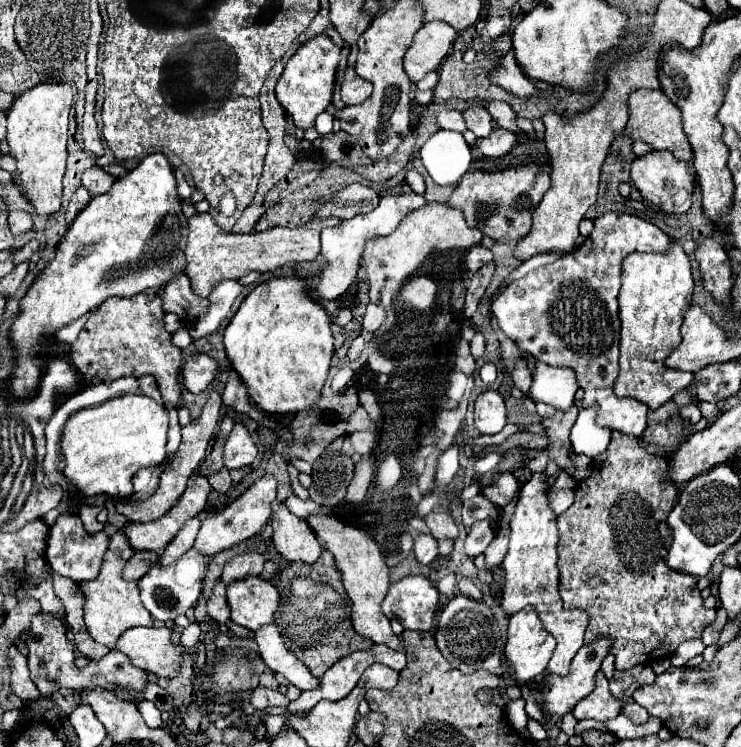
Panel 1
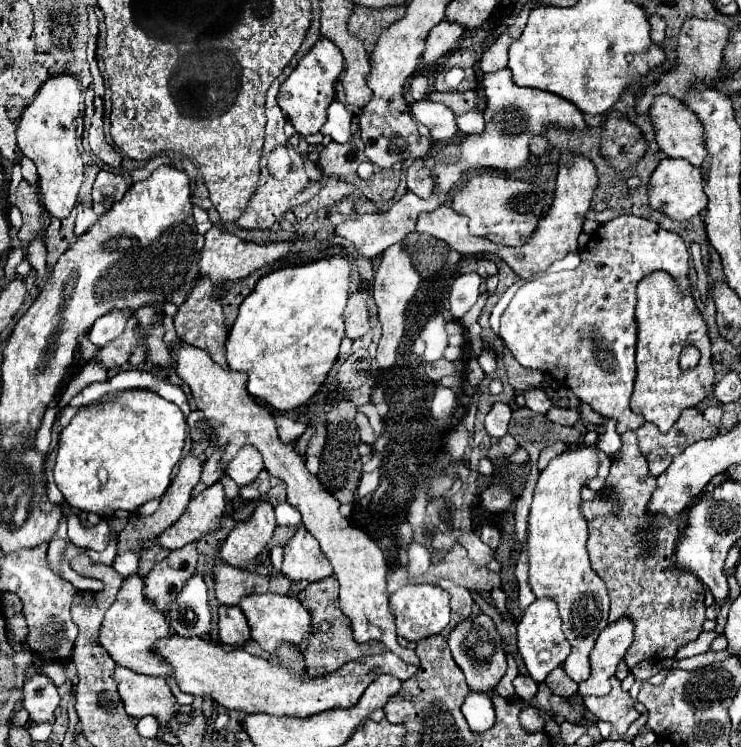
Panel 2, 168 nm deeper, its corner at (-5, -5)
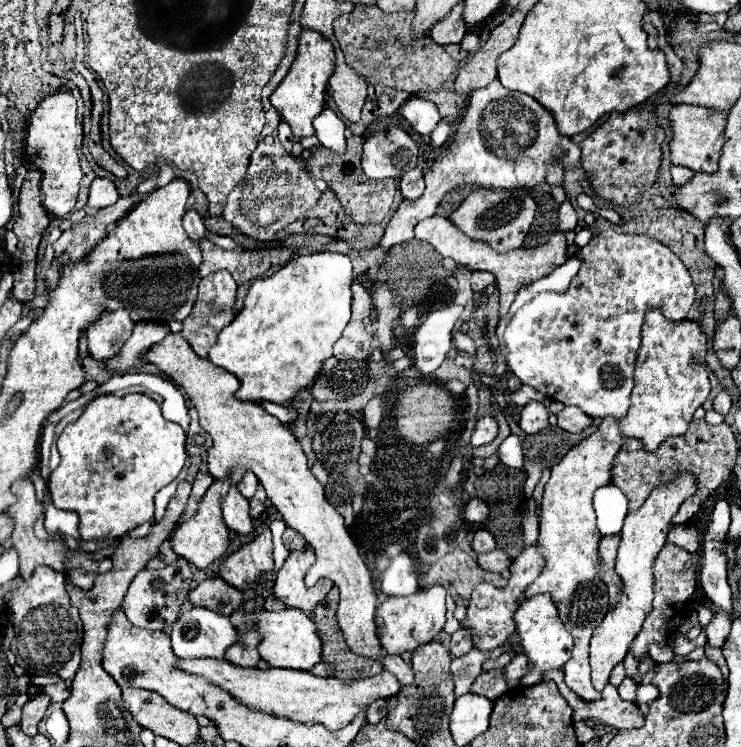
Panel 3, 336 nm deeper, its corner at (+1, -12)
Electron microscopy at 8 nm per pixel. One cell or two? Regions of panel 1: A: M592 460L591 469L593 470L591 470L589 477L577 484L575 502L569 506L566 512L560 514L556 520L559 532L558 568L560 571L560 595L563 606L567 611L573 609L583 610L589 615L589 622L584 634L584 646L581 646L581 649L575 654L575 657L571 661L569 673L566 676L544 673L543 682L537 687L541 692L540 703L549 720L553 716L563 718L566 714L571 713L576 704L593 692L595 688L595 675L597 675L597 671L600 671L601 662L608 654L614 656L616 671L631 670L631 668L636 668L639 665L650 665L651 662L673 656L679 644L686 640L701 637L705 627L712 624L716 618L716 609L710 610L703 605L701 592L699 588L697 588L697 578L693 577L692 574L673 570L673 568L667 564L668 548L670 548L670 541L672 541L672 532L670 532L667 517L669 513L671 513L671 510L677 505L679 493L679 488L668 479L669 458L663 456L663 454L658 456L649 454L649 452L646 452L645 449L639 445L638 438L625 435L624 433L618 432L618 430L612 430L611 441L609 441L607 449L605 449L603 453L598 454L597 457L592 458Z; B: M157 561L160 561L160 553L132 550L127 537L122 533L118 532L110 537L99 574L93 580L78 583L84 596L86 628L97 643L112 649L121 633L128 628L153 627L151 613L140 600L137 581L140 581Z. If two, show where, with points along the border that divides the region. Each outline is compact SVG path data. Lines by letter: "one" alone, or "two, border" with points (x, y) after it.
A: two, border (584, 644), (601, 636), (607, 636), (611, 640), (608, 653)
B: two, border (134, 551), (124, 564), (121, 575), (128, 581), (136, 581)

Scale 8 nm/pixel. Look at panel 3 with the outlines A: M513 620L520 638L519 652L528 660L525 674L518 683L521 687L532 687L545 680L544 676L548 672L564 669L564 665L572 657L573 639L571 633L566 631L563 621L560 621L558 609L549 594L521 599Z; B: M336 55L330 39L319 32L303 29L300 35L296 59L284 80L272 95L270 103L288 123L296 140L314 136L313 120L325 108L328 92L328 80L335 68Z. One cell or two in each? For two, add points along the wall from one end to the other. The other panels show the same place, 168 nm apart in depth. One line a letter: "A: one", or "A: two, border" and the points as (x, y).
A: one
B: one

